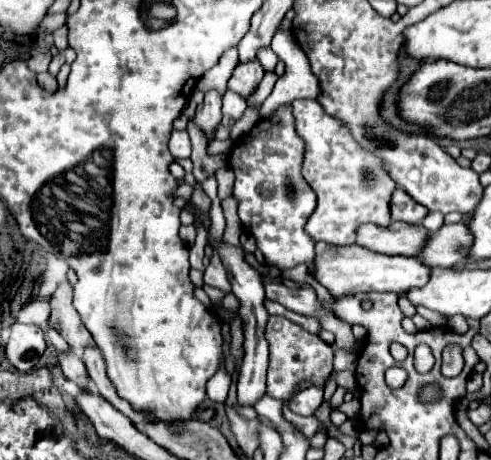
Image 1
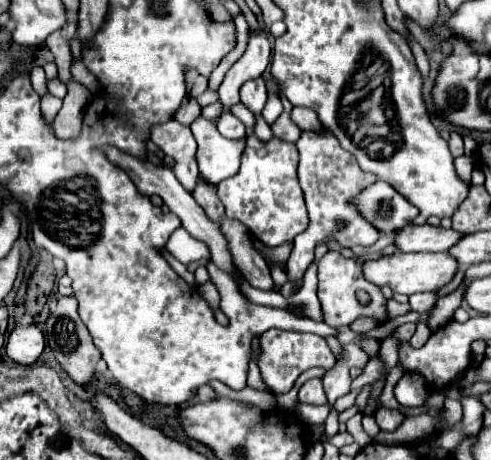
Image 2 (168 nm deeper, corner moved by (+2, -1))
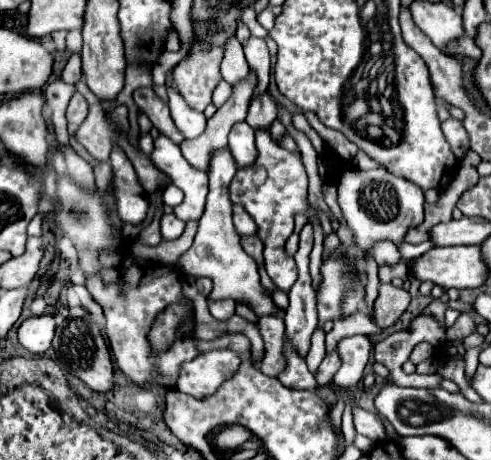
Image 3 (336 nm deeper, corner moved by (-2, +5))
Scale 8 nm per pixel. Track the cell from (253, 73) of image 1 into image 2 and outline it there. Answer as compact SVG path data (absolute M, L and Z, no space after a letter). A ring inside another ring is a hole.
M255 78L255 80L245 82L245 84L241 86L241 102L243 102L253 114L261 114L265 102L267 102L267 90L265 90L263 78Z

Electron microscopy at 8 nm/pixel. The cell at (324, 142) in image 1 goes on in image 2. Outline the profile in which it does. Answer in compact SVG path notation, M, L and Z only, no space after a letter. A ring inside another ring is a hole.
M327 130L323 134L303 132L301 138L297 140L297 148L299 148L299 156L301 156L299 180L301 180L301 188L305 192L305 202L307 202L309 220L311 220L309 228L303 234L295 236L295 246L287 260L289 282L299 284L303 280L307 266L313 262L313 250L315 250L317 242L327 242L329 236L335 236L343 248L351 248L355 244L373 246L379 238L379 232L369 222L363 222L363 218L359 218L359 214L355 214L353 206L347 204L349 198L359 194L359 190L363 190L363 186L369 186L377 178L373 174L363 172L359 168L359 164L355 162L355 156L347 154L347 150L343 150L339 146L339 140L335 140L333 134ZM337 222L345 222L345 228L339 228Z

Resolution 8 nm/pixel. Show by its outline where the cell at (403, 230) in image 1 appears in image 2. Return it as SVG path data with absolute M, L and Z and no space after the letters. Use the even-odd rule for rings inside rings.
M405 226L399 230L395 244L401 252L447 252L453 248L463 234L455 230L445 230L441 226Z

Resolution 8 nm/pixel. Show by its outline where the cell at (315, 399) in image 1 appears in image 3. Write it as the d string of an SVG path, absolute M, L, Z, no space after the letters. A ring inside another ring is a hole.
M337 352L325 356L325 360L321 362L321 366L319 366L317 372L315 372L317 384L319 384L319 386L329 386L329 382L331 382L333 376L335 376L335 372L339 370L339 366L341 366L341 362L339 362Z

